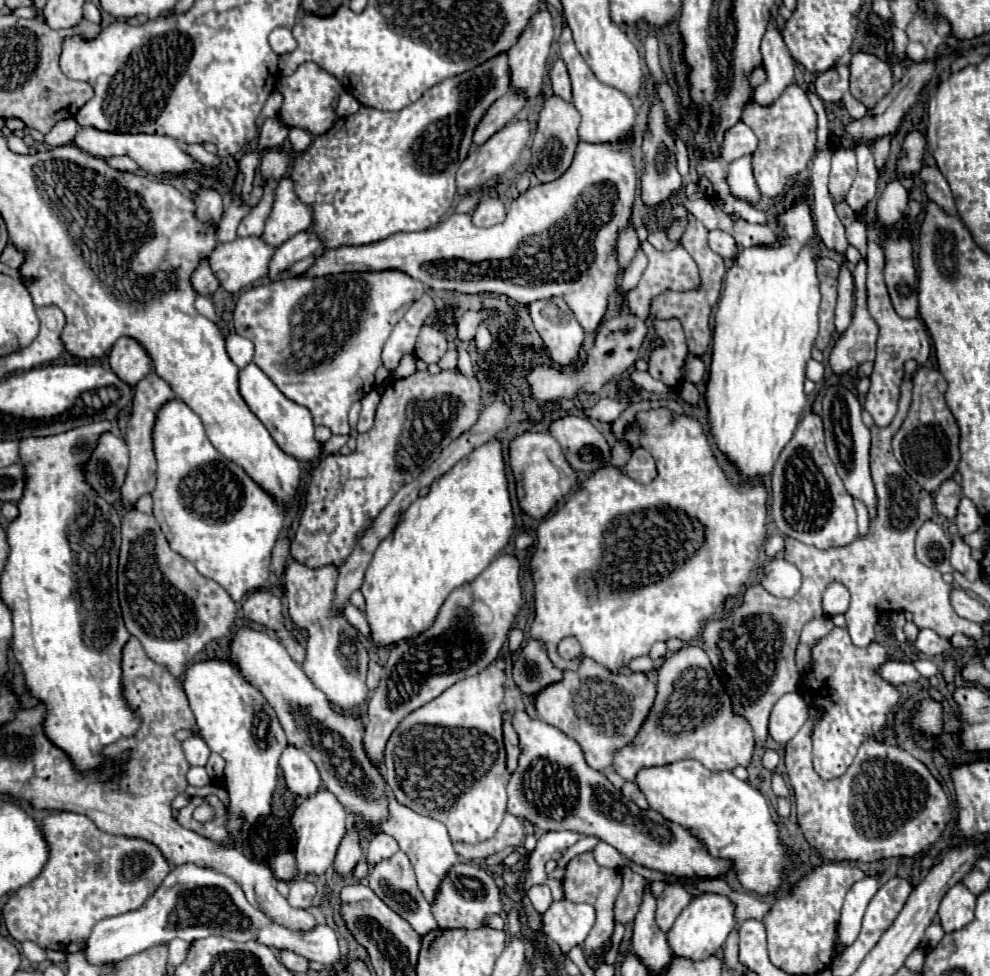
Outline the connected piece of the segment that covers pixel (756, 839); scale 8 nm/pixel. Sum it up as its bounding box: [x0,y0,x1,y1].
[633,759,793,895]

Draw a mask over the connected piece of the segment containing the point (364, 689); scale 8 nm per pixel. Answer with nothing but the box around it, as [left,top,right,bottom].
[283,561,371,713]

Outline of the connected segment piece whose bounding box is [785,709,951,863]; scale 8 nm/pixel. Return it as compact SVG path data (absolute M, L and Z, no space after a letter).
M811 709L805 725L799 729L793 741L785 745L785 767L787 767L789 783L795 791L799 827L803 829L807 843L823 859L861 861L861 863L873 863L889 857L913 857L929 849L929 845L941 837L945 825L951 819L951 811L949 811L947 795L943 793L937 779L927 771L927 767L901 747L893 747L869 739L859 749L853 765L847 769L845 775L841 775L839 779L825 781L815 773L811 763L811 729L817 717L819 717L817 709Z

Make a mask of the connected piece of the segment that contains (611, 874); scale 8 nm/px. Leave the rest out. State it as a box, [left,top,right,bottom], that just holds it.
[563,853,621,955]

